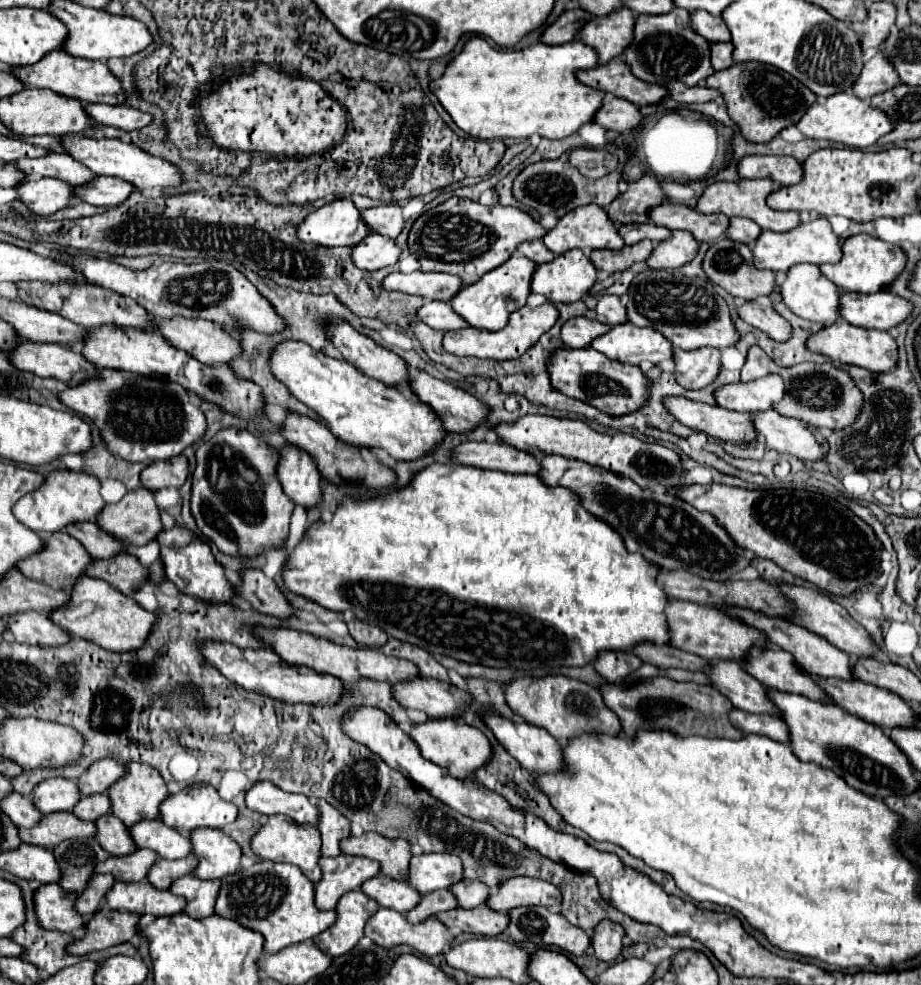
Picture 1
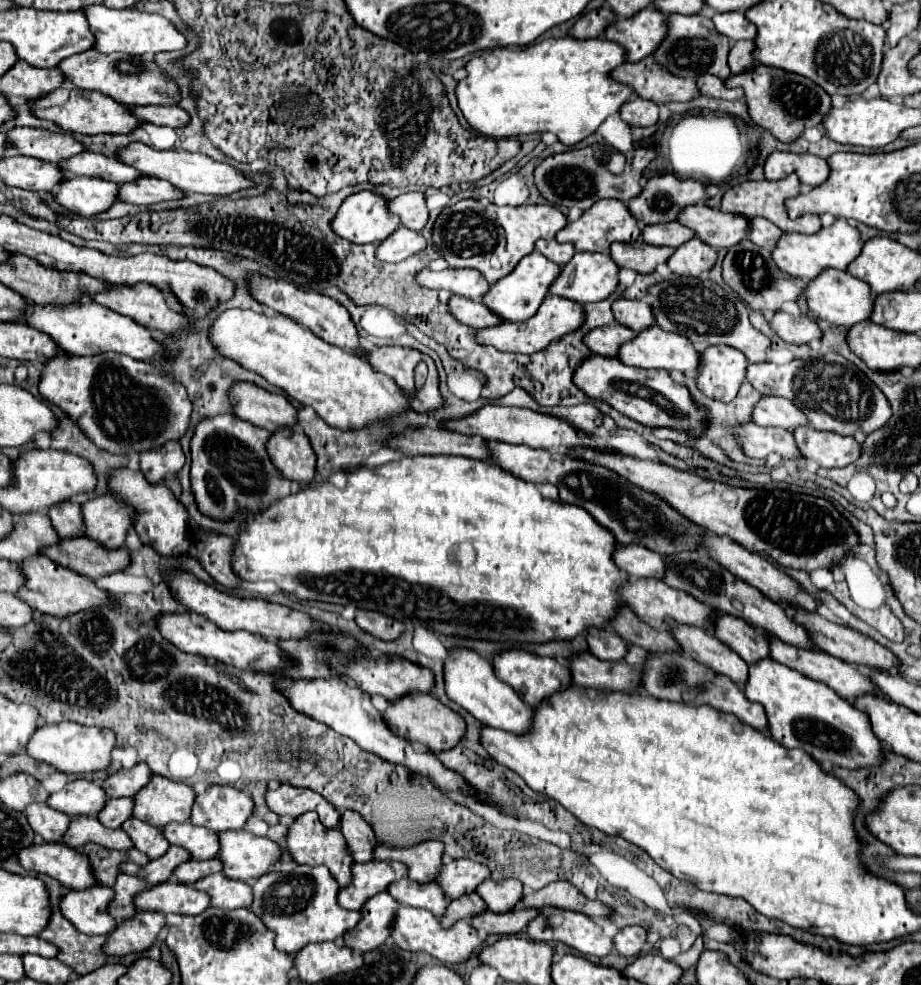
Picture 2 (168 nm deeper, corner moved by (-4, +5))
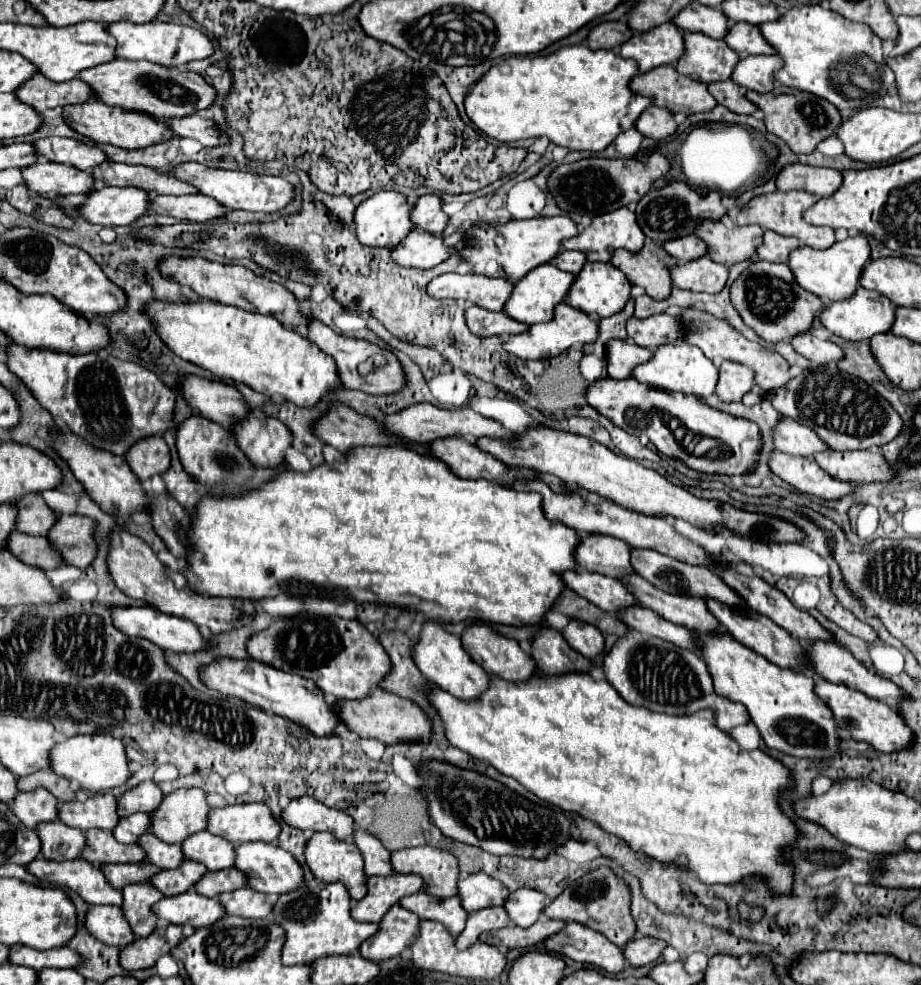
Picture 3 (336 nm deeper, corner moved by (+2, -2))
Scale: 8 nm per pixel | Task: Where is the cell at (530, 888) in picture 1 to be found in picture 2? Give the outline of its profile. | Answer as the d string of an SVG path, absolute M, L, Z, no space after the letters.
M566 880L550 882L544 888L532 892L532 894L526 894L520 900L520 904L522 904L522 908L542 908L544 904L550 904L550 906L556 906L562 910L582 912L592 918L606 918L610 914L610 910L606 906L602 906L600 902L588 900Z

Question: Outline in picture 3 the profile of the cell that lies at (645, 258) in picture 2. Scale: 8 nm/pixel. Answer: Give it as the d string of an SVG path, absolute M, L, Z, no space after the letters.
M654 241L646 243L638 253L618 249L612 257L612 265L618 267L632 285L642 285L656 301L666 299L672 291L670 269L676 265L676 259Z

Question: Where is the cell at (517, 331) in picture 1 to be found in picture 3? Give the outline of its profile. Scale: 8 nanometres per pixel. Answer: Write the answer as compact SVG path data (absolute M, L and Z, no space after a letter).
M562 303L554 311L554 321L538 323L538 325L532 325L526 333L506 337L504 339L504 349L518 355L520 359L552 359L552 357L558 357L560 353L564 353L570 347L594 343L596 339L598 339L598 321L592 319L590 315L586 315L584 311Z

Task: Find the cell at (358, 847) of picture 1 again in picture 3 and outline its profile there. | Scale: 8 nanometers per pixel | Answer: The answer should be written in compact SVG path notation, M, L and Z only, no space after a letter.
M422 845L392 853L396 873L416 873L424 879L424 891L448 899L458 895L458 859L442 849Z

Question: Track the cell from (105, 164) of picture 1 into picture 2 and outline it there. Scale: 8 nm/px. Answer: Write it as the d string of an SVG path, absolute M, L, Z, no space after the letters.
M130 142L116 150L116 158L120 158L120 162L128 162L128 166L136 166L136 170L142 170L144 176L154 176L154 178L172 182L172 186L180 190L188 190L188 192L226 196L226 194L252 186L252 182L244 178L236 168L232 168L230 164L216 162L208 158L206 154L192 154L186 150L156 150L144 142Z

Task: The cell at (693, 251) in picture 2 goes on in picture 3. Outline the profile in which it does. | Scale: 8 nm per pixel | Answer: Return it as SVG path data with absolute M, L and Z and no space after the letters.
M700 257L690 263L680 263L672 269L672 281L686 291L720 293L728 281L728 267L714 263L710 257Z

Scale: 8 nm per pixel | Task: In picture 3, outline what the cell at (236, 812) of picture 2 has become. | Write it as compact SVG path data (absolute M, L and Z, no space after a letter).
M246 803L212 809L208 831L234 841L234 845L248 841L270 843L280 835L280 823L274 819L266 803Z

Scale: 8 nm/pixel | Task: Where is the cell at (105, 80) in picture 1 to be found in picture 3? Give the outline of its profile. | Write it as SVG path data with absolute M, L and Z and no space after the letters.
M116 59L112 63L82 71L80 79L86 81L94 89L96 97L102 99L106 105L116 105L128 111L140 111L154 119L186 117L196 111L208 109L216 101L216 89L210 83L206 83L206 79L200 73L172 69L150 61Z

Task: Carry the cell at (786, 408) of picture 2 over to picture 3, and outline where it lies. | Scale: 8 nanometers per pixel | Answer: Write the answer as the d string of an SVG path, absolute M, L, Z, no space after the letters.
M788 417L774 429L774 445L782 453L798 457L812 457L814 453L828 449L828 445L814 433L814 429Z

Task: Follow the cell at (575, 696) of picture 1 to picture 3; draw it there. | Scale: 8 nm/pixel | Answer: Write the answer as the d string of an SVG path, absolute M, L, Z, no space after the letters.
M470 625L462 631L462 645L488 675L506 681L526 681L536 671L528 653L514 639L502 637L488 625Z

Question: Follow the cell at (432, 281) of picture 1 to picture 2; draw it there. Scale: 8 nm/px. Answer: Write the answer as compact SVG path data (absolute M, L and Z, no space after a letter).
M446 268L442 272L434 272L434 270L420 270L420 274L416 274L416 282L420 282L420 286L426 288L434 288L434 290L448 290L452 294L470 298L470 300L480 300L490 284L486 282L486 278L478 272L478 270L470 270L470 268Z

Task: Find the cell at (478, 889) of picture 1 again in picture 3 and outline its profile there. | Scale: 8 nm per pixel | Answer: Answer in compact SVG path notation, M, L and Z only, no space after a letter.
M518 889L506 899L504 907L514 925L528 929L530 925L534 925L534 921L542 917L544 897L546 895L536 889Z

